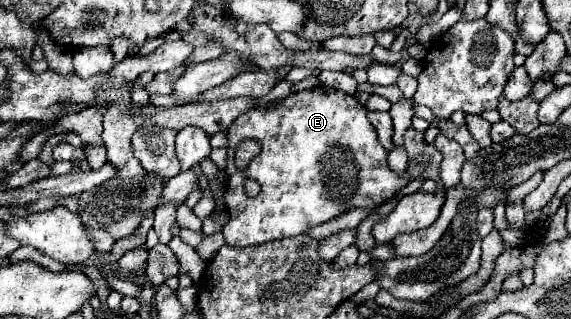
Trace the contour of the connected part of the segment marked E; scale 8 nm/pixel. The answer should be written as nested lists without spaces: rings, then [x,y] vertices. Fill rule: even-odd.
[[[316,87],[308,91],[298,91],[284,99],[282,105],[276,107],[258,107],[242,113],[230,127],[228,127],[228,167],[234,167],[234,147],[244,141],[246,137],[256,137],[262,145],[260,155],[256,155],[248,169],[238,171],[228,177],[224,205],[230,213],[230,221],[224,225],[222,235],[226,237],[226,245],[230,247],[250,247],[260,245],[274,239],[294,237],[306,233],[310,227],[326,223],[342,213],[352,209],[374,209],[384,201],[392,199],[402,187],[408,185],[410,175],[394,173],[386,163],[386,149],[378,141],[376,129],[366,117],[366,109],[356,101],[354,95],[346,95],[342,91],[330,87]],[[256,179],[262,187],[260,195],[250,199],[244,193],[244,181]]]

